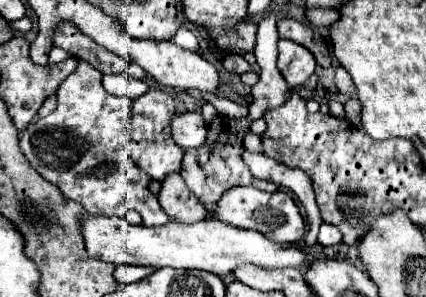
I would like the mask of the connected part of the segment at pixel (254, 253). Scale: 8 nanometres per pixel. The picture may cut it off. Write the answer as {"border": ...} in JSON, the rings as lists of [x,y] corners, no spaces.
{"border":[[[86,216],[82,222],[82,234],[86,250],[92,258],[100,258],[112,264],[134,264],[152,268],[182,268],[182,270],[206,270],[216,276],[234,274],[242,264],[254,264],[264,270],[300,268],[306,264],[306,252],[300,246],[284,248],[276,242],[268,242],[264,234],[256,230],[240,230],[224,226],[214,218],[204,218],[192,226],[168,222],[164,226],[134,226],[126,218],[118,216]]]}

